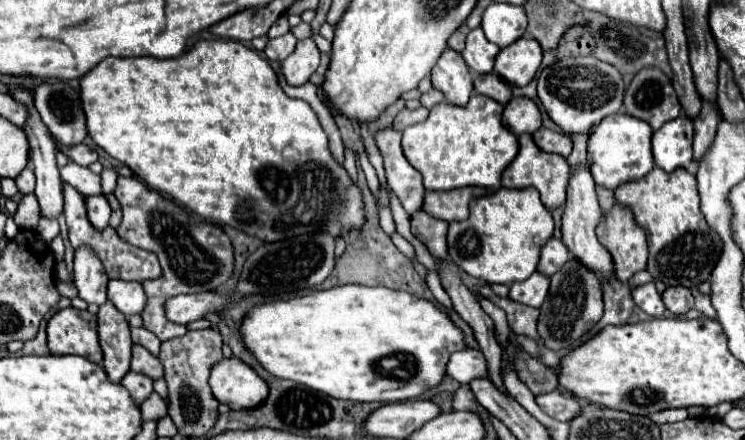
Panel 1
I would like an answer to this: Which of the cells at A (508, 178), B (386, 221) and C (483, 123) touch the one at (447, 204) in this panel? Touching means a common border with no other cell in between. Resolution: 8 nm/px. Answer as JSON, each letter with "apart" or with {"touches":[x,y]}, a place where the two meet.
{"A":"apart","B":"apart","C":{"touches":[449,189]}}

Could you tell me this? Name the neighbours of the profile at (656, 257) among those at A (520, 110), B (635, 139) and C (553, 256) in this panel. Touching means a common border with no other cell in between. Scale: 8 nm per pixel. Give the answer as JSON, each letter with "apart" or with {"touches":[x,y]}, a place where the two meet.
{"A":"apart","B":{"touches":[635,179]},"C":"apart"}

